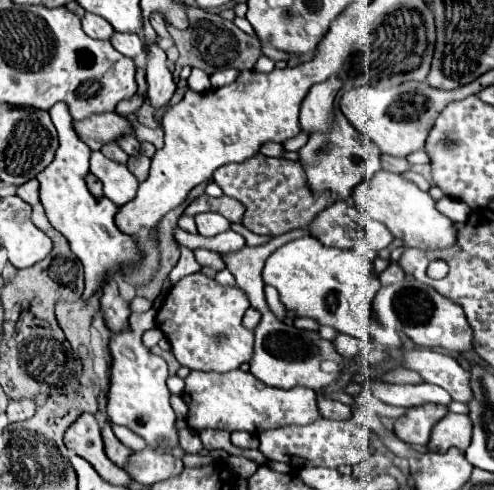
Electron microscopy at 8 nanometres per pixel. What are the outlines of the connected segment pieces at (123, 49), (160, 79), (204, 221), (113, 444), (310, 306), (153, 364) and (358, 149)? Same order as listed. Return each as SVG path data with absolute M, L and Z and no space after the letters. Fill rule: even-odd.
M113 33L109 41L111 41L113 47L115 47L119 53L123 53L125 57L131 57L131 59L133 59L133 57L137 57L139 53L143 53L143 41L141 41L141 37L135 35L135 33Z
M145 45L147 53L147 99L155 109L163 107L169 103L175 83L171 77L171 71L167 69L167 55L165 51L157 45Z
M201 213L201 215L195 215L195 221L197 221L199 235L203 237L215 237L231 227L231 223L219 213Z
M103 425L101 429L101 437L103 437L103 449L105 449L105 455L117 465L117 467L123 467L123 463L127 461L127 457L131 455L131 449L127 449L111 431L111 425Z
M301 237L301 241L289 241L283 247L275 249L265 261L263 281L273 285L279 291L279 299L287 311L293 311L295 317L311 317L319 325L329 325L341 335L351 335L365 345L371 345L381 335L381 325L375 321L371 303L381 283L373 273L373 265L369 259L357 255L353 249L337 249L323 247L315 237Z
M155 309L145 313L131 313L127 329L121 333L113 333L109 343L111 353L111 373L107 385L107 417L115 425L129 427L133 433L141 435L149 447L157 447L161 439L167 439L167 447L163 451L173 451L177 447L177 429L175 429L175 413L169 405L169 389L165 385L169 373L167 363L153 355L143 343L141 335L147 329L153 329Z
M333 109L331 119L331 131L329 133L313 133L305 147L297 151L299 163L305 169L307 187L315 193L331 193L333 201L345 201L351 193L351 189L365 177L375 175L381 169L381 151L379 147L361 131L351 127L347 117Z

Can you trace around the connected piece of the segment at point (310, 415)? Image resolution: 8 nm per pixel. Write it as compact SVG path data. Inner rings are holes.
M241 369L229 373L191 371L185 379L185 391L181 397L189 407L187 425L195 431L223 429L259 435L261 431L265 431L265 427L309 425L321 417L317 411L317 395L313 389L309 387L275 389Z

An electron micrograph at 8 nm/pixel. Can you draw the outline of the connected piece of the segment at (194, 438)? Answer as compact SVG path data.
M189 428L179 431L179 447L190 454L198 453L203 449L198 433Z

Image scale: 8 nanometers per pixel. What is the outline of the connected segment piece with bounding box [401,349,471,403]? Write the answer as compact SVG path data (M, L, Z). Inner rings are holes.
M411 349L403 351L401 365L405 369L417 371L423 383L433 383L443 387L453 401L469 403L471 387L469 387L469 371L465 371L451 355L443 355L431 349Z

